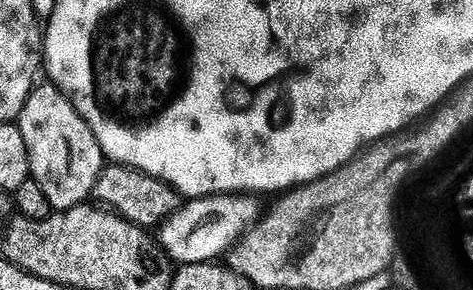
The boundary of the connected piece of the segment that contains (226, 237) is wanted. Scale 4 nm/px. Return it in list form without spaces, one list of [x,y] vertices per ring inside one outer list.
[[[215,194],[213,198],[195,198],[179,205],[178,211],[160,227],[160,245],[167,258],[171,263],[183,266],[221,259],[218,257],[226,249],[229,251],[239,245],[248,227],[259,217],[257,201],[259,199],[254,196]]]

